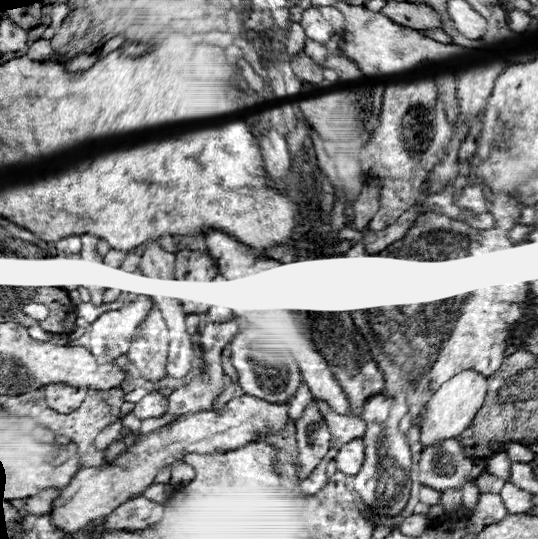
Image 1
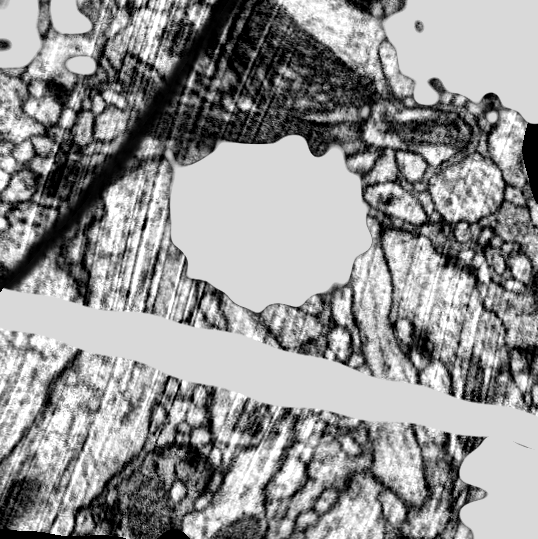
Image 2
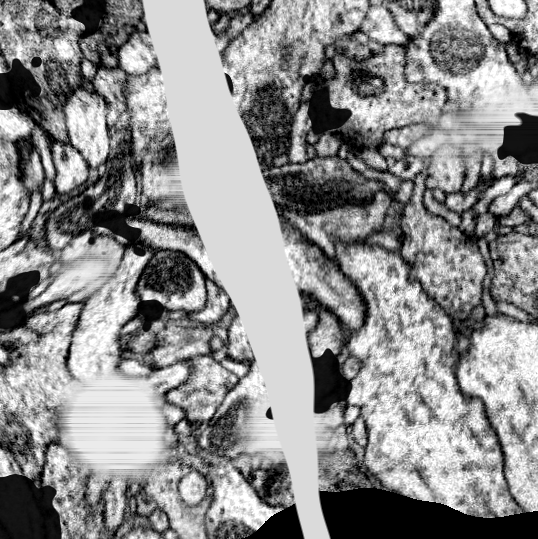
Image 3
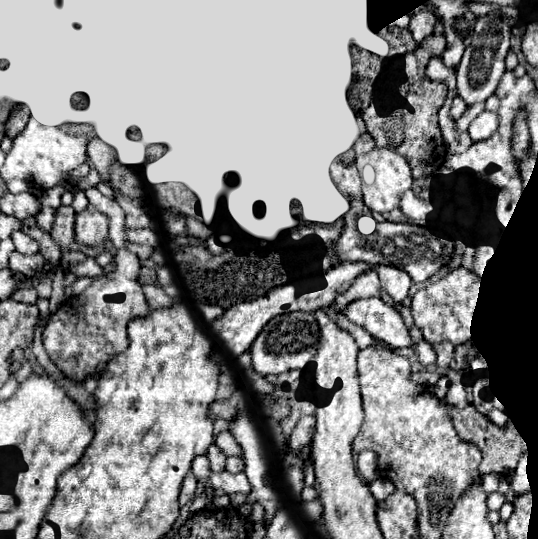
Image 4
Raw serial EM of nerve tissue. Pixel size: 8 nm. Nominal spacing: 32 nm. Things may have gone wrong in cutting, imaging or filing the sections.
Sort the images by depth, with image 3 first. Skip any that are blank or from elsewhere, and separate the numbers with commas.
3, 4, 2, 1

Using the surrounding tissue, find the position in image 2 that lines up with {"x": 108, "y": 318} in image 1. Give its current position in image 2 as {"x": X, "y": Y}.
{"x": 218, "y": 410}

